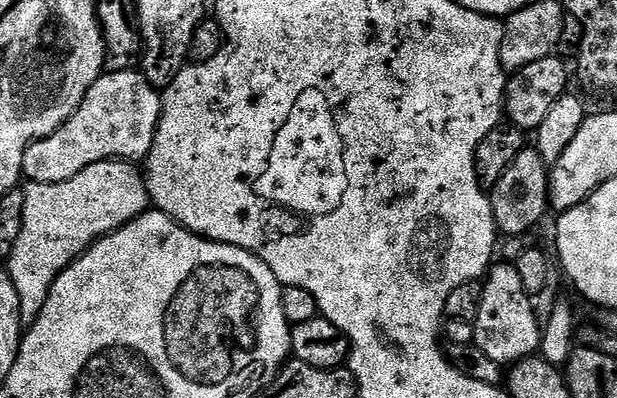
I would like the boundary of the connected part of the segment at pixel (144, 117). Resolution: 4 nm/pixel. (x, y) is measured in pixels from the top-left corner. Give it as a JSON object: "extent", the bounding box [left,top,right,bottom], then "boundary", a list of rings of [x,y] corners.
{"extent":[22,70,162,183],"boundary":[[[139,70],[109,71],[94,81],[92,90],[78,109],[50,137],[31,143],[22,157],[23,178],[28,183],[70,181],[90,165],[107,159],[143,161],[154,145],[158,121],[162,113],[159,98],[144,99],[140,91],[150,84]]]}

